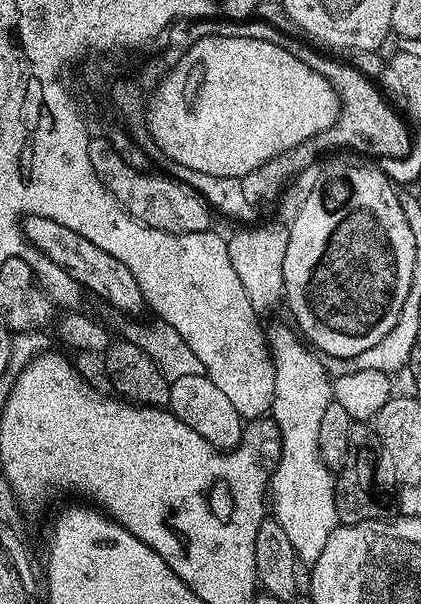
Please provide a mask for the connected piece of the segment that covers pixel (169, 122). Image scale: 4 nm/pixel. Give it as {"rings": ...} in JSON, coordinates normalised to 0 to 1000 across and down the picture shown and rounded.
{"rings":[[[508,60],[473,71],[435,98],[435,111],[397,131],[387,171],[359,177],[359,200],[392,219],[397,238],[444,276],[501,283],[506,293],[572,296],[727,228],[777,217],[805,199],[808,182],[810,166],[793,141],[724,101],[696,94],[686,81],[601,60]]]}

